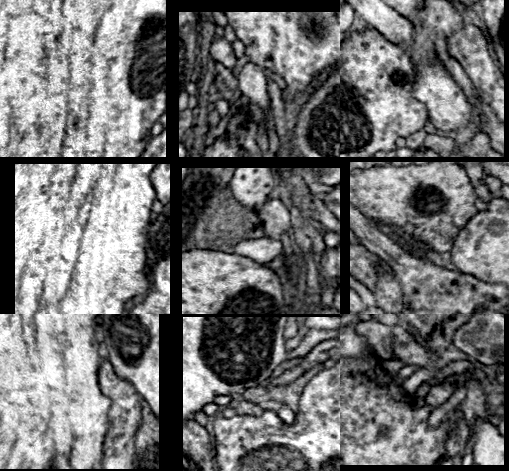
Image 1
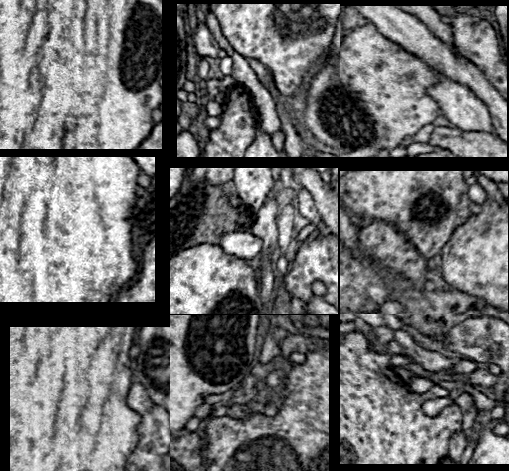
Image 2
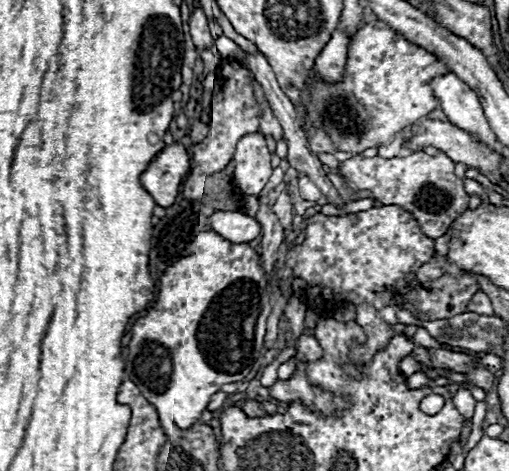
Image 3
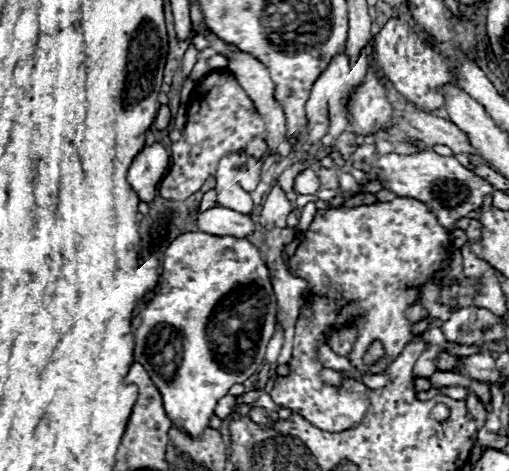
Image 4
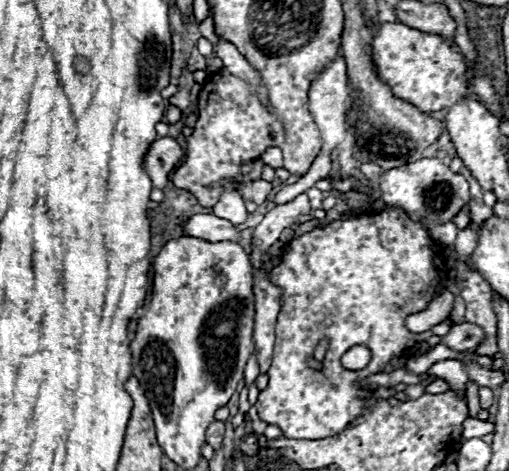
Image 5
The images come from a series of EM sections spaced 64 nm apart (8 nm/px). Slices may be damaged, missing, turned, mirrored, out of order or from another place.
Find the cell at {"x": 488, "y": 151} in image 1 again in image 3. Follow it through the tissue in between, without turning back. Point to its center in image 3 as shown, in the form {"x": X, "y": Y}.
{"x": 463, "y": 147}

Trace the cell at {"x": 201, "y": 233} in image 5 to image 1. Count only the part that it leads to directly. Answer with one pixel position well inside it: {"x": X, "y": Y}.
{"x": 263, "y": 250}

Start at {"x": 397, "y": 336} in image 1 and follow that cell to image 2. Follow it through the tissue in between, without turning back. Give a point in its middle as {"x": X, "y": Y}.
{"x": 432, "y": 361}

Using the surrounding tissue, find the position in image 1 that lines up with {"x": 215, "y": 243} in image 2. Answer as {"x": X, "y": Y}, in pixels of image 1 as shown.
{"x": 217, "y": 250}

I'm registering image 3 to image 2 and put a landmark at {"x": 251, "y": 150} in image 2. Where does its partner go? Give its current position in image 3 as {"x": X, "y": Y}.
{"x": 242, "y": 141}

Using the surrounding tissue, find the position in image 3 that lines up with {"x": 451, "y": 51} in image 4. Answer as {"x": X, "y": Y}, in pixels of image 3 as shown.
{"x": 456, "y": 43}

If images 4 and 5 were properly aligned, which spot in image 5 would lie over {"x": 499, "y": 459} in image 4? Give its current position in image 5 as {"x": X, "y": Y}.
{"x": 485, "y": 449}

